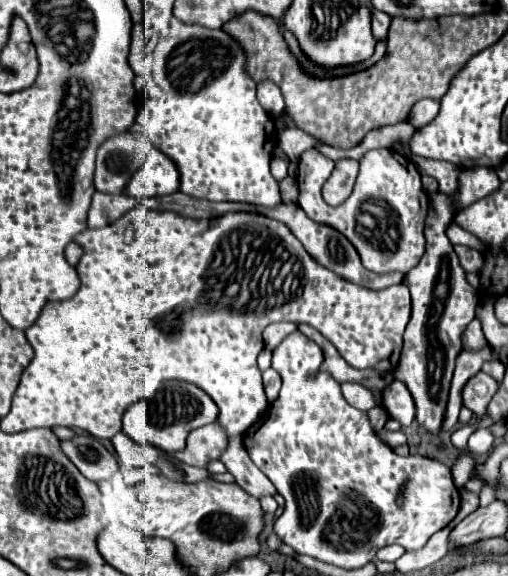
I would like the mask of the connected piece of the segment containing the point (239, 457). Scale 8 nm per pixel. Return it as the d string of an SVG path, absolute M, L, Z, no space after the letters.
M231 437L227 451L221 455L221 461L227 465L229 473L237 479L237 485L243 487L249 495L261 499L263 495L275 495L275 487L265 473L251 461L243 447L243 439Z

